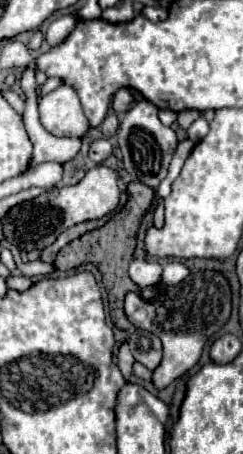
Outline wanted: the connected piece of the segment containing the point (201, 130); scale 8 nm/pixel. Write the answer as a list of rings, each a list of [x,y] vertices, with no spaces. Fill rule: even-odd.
[[[198,117],[198,119],[190,125],[190,129],[188,129],[186,133],[188,133],[188,139],[192,139],[194,143],[198,143],[198,141],[208,133],[208,121],[206,121],[204,117]]]

